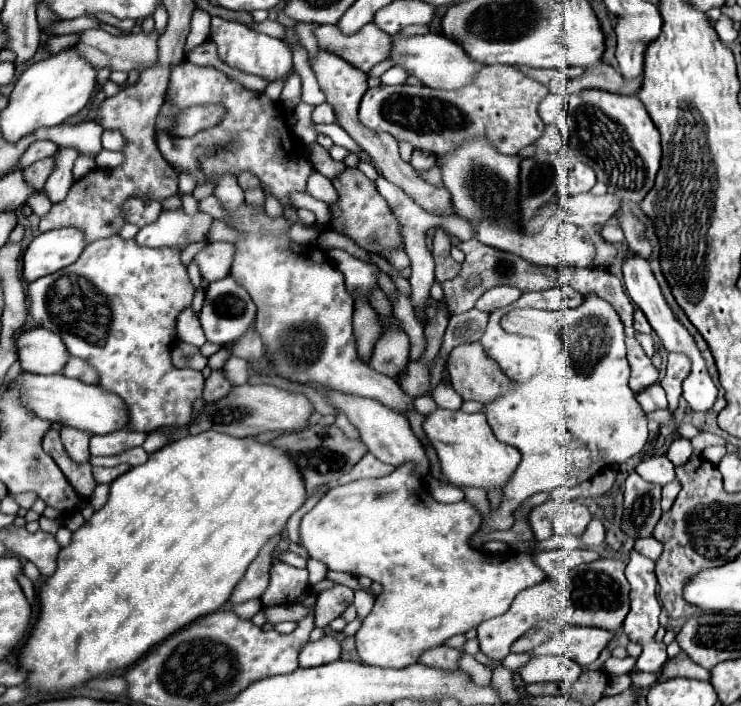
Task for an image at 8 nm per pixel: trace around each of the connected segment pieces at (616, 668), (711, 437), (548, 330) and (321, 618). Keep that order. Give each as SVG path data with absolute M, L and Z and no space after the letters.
M610 657L607 659L604 664L601 666L601 669L609 675L609 677L617 677L617 675L625 675L625 673L629 673L633 667L635 667L635 663L637 663L637 659L633 659L633 657L629 657L627 661L625 661L627 665L623 665L623 659L618 659L615 657Z
M700 430L700 433L691 439L691 444L693 447L693 450L704 450L704 448L713 446L713 445L722 445L725 446L725 441L717 436L716 434Z
M595 293L585 297L587 301L579 309L513 309L501 319L501 327L509 333L559 337L563 343L573 343L573 353L571 357L567 355L565 365L539 371L529 381L515 383L509 393L497 397L491 405L483 405L495 437L517 447L521 463L507 489L503 489L501 505L485 517L481 533L511 529L511 513L529 495L585 483L601 469L639 455L649 441L645 413L629 389L631 369L627 365L623 321L615 307L595 297Z
M335 585L317 597L315 605L315 627L327 627L333 619L353 603L353 591L345 585Z

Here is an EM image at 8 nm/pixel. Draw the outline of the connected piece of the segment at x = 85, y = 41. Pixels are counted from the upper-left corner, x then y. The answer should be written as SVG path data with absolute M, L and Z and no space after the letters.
M89 29L89 31L81 33L81 41L75 47L97 69L111 67L113 71L139 71L141 73L143 69L157 65L157 41L159 41L159 37L161 37L161 33L155 29L151 33L129 33L129 35L119 35L119 37L109 35L105 31L99 31L99 29Z

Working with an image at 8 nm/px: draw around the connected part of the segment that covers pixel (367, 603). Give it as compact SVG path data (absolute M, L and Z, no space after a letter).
M359 591L359 593L355 593L355 607L357 607L359 617L367 617L367 613L369 613L371 607L373 607L373 599L371 599L367 593Z

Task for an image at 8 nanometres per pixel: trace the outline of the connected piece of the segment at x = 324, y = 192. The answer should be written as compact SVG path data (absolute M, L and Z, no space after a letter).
M313 171L307 181L307 193L311 197L319 197L327 205L335 205L335 201L337 201L337 191L335 191L333 183L317 171Z

